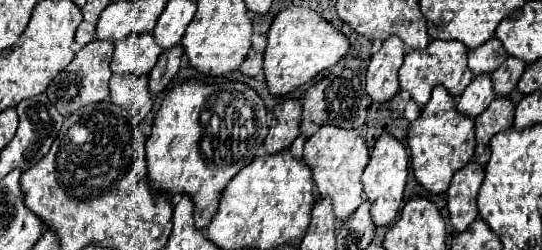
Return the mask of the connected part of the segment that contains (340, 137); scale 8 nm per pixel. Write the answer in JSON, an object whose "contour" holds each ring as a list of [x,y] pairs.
{"contour":[[[325,125],[305,141],[303,163],[309,165],[313,173],[315,195],[331,197],[333,215],[339,223],[347,221],[363,201],[361,173],[365,171],[367,161],[369,161],[369,149],[359,131],[353,133],[347,129],[333,129],[331,125]]]}

